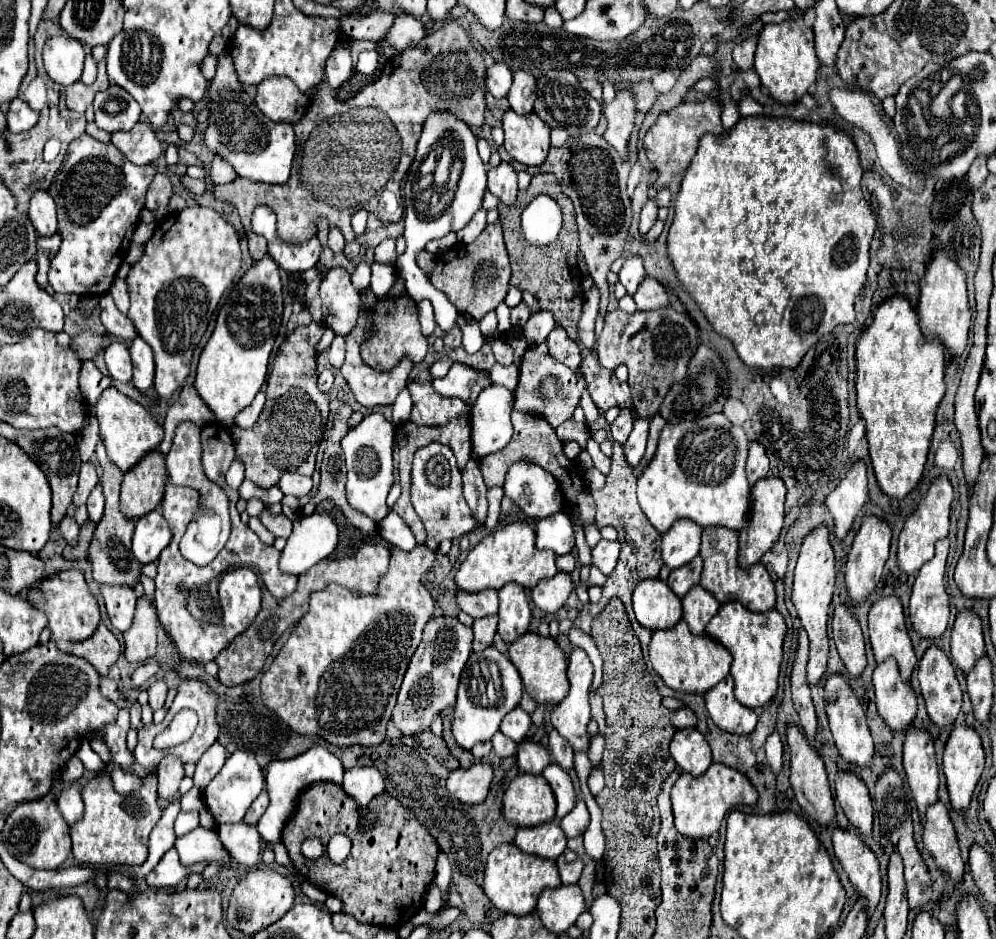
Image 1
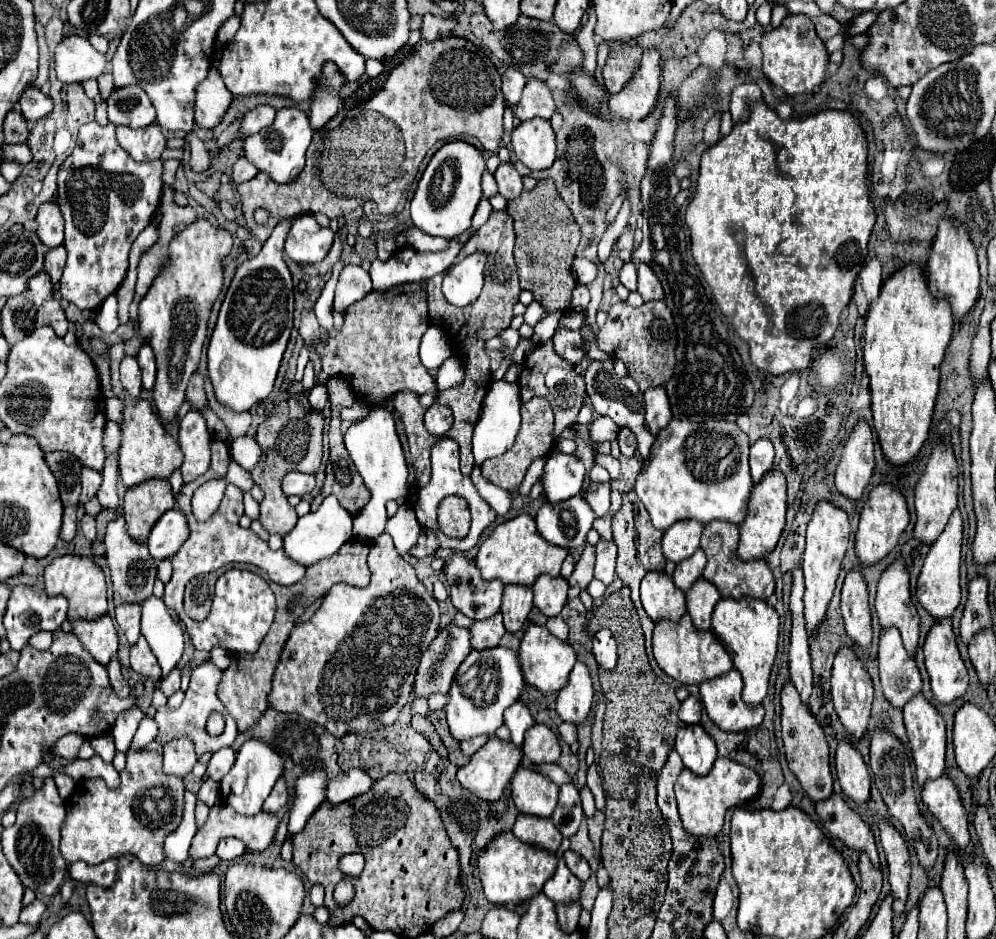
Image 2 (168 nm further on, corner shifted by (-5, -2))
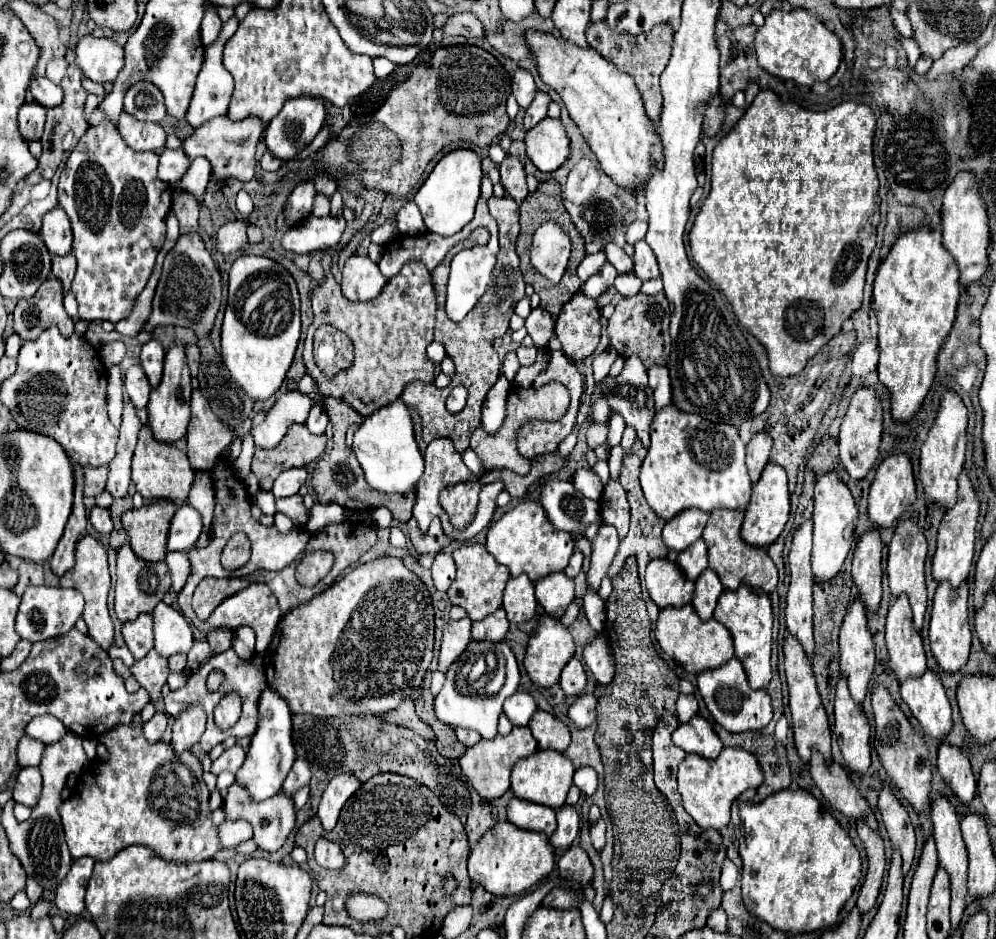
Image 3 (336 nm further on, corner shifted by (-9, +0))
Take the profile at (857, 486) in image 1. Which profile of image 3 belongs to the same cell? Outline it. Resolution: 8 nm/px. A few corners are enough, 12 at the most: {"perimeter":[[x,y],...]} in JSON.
{"perimeter":[[858,388],[838,434],[840,462],[866,478],[880,454],[882,406]]}

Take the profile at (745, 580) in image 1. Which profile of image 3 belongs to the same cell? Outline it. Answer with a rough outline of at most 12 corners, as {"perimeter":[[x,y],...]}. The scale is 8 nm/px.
{"perimeter":[[742,510],[710,512],[702,538],[726,590],[776,588],[766,548],[740,538]]}

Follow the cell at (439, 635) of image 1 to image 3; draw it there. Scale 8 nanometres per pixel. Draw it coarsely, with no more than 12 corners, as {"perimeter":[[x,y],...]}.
{"perimeter":[[470,618],[448,622],[442,634],[438,670],[470,644]]}

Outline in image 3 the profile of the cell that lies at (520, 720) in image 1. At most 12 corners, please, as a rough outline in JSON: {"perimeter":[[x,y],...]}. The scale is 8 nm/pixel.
{"perimeter":[[516,692],[504,702],[514,726],[526,726],[536,712],[528,692]]}

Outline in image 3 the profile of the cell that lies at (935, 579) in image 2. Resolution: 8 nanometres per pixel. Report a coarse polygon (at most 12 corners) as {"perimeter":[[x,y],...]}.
{"perimeter":[[968,470],[938,528],[936,582],[958,588],[974,558],[980,498]]}

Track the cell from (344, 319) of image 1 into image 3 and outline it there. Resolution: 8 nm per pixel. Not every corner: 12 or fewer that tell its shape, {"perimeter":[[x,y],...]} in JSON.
{"perimeter":[[368,256],[342,268],[342,294],[354,302],[380,296],[388,280]]}

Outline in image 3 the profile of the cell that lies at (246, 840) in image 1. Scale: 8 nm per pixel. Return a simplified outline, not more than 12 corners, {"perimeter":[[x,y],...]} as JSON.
{"perimeter":[[236,782],[226,820],[246,820],[254,842],[276,852],[296,824],[292,796],[256,802]]}

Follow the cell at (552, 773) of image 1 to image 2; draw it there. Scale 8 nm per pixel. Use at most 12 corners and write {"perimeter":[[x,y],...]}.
{"perimeter":[[574,782],[562,784],[552,822],[570,838],[584,810]]}

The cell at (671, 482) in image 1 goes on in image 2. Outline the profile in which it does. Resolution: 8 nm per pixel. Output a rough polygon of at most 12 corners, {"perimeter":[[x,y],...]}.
{"perimeter":[[672,420],[636,494],[678,564],[754,488],[734,422]]}

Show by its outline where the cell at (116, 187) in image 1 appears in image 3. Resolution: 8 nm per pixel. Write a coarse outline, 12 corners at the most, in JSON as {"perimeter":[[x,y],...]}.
{"perimeter":[[114,124],[60,174],[82,320],[128,318],[166,240],[158,154]]}

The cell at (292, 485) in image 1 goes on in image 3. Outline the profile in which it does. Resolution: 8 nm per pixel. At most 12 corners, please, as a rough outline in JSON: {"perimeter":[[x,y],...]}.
{"perimeter":[[304,468],[280,472],[274,480],[272,494],[290,498],[306,482]]}

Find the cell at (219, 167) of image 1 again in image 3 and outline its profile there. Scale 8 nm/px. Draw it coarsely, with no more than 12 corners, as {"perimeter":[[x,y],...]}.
{"perimeter":[[266,152],[260,166],[266,172],[278,172],[284,160],[276,160]]}

